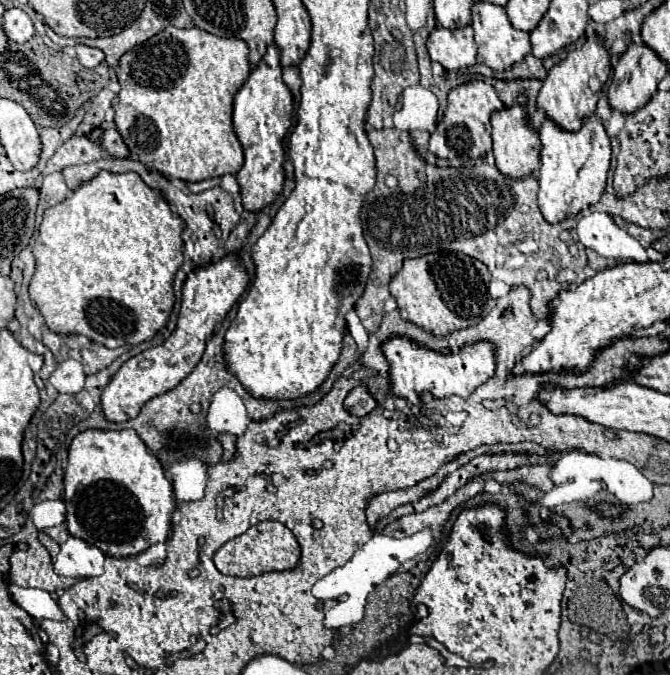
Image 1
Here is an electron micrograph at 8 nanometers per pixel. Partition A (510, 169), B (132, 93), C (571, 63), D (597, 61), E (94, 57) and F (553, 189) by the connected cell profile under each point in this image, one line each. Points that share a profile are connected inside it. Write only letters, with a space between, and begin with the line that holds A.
A
B
C D
E
F

